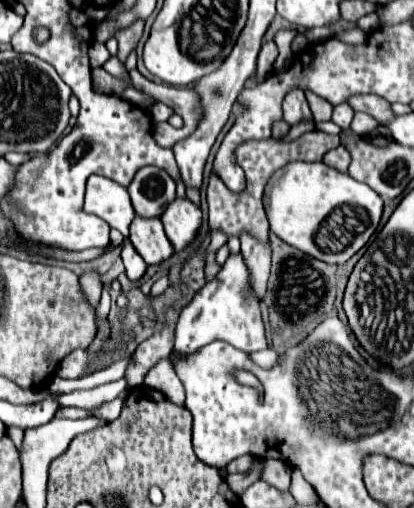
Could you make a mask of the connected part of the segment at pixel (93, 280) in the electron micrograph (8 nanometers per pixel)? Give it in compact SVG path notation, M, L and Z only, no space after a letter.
M86 270L82 276L80 276L80 286L84 290L84 298L86 302L94 308L98 308L100 304L100 294L102 294L102 274L96 272L96 270Z

